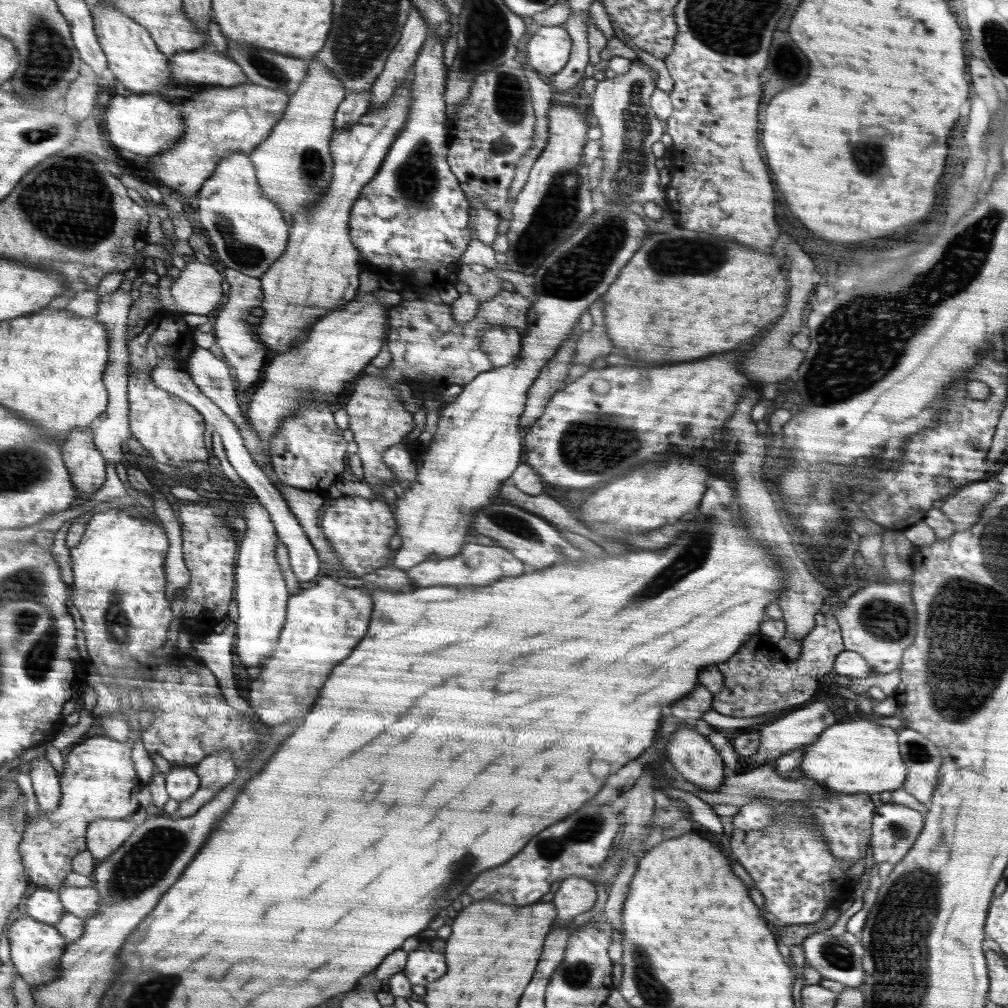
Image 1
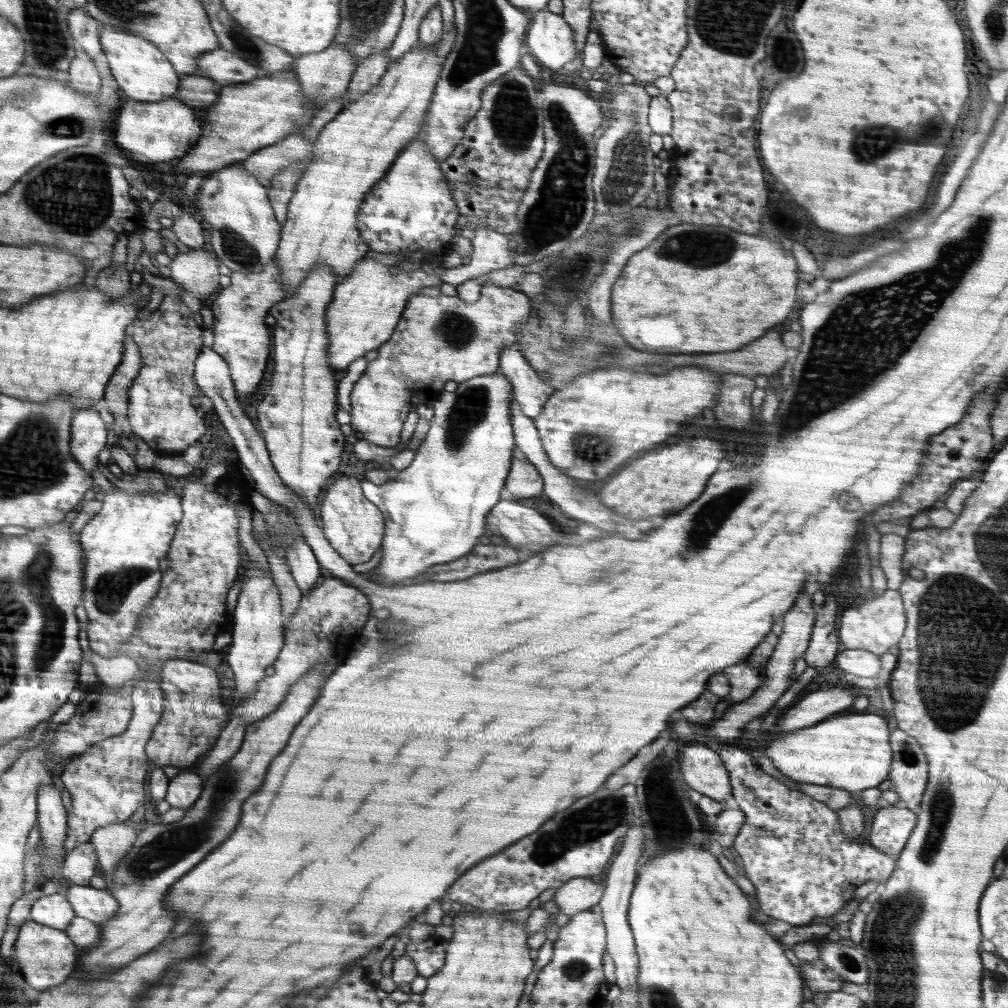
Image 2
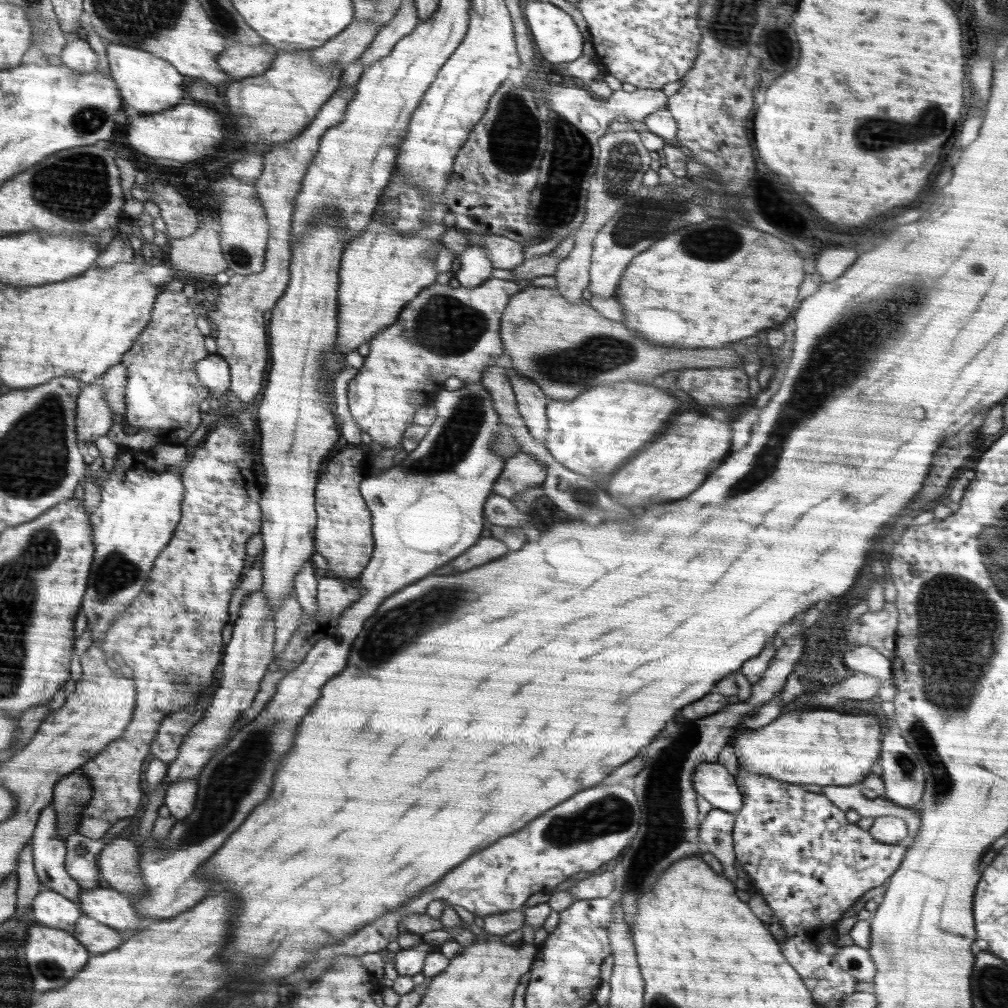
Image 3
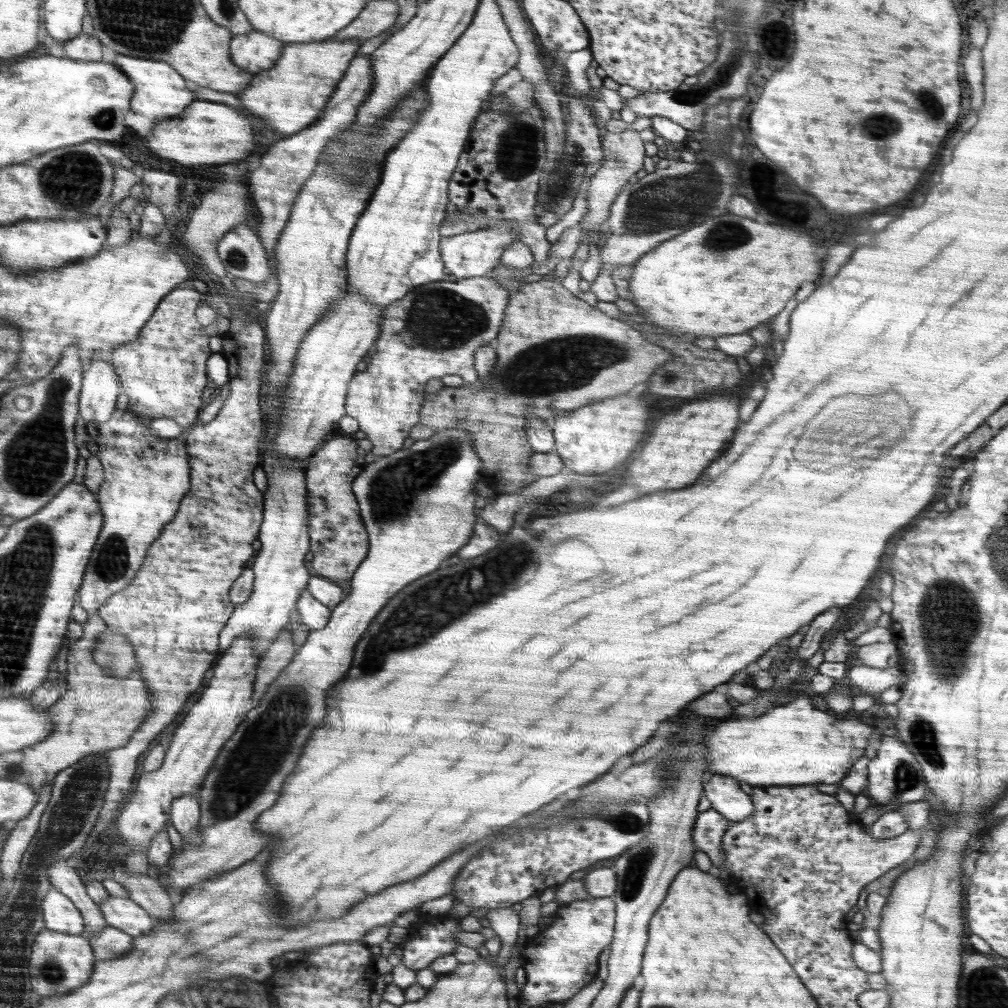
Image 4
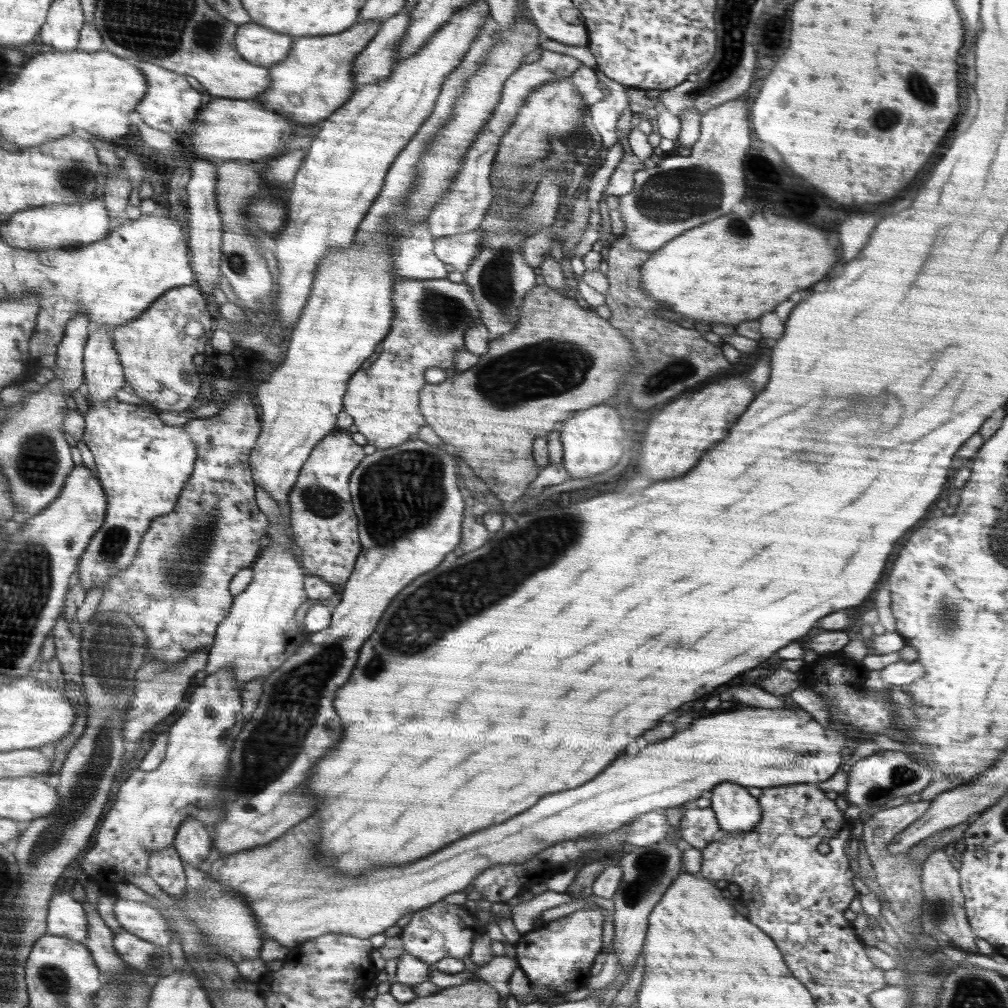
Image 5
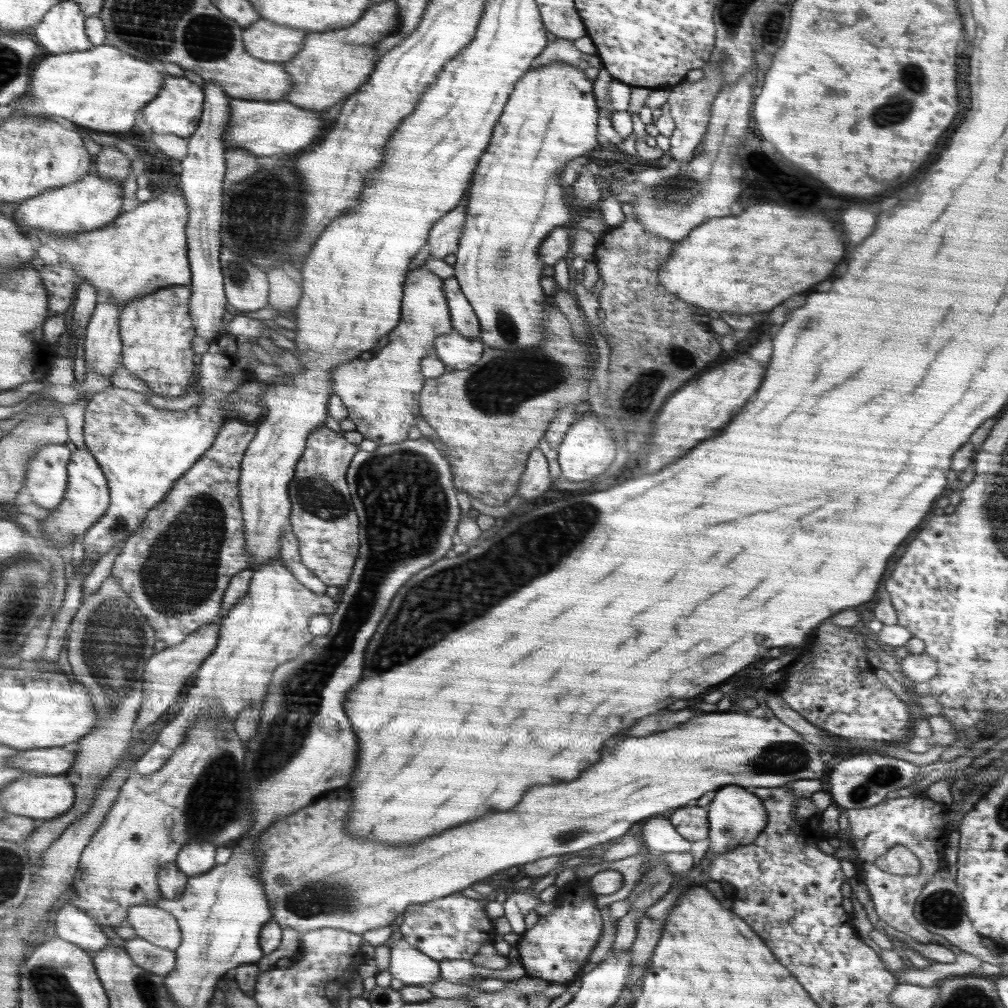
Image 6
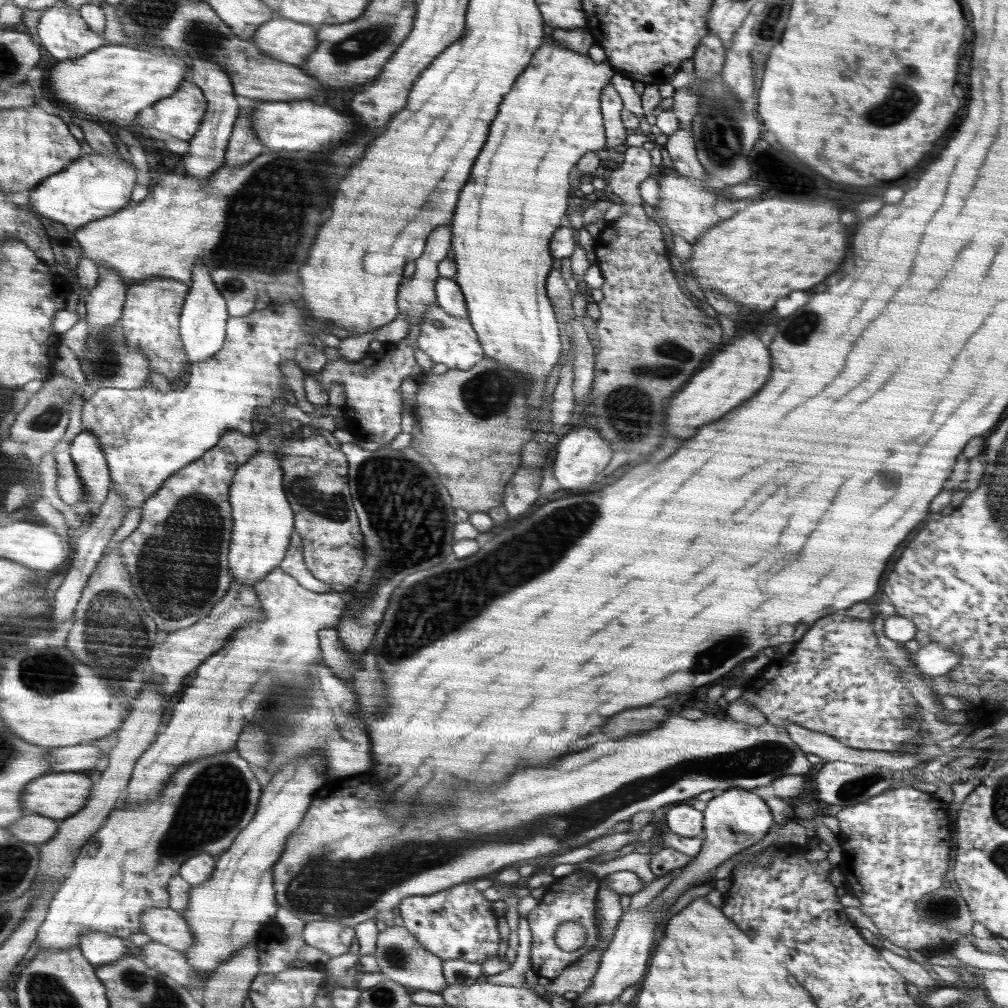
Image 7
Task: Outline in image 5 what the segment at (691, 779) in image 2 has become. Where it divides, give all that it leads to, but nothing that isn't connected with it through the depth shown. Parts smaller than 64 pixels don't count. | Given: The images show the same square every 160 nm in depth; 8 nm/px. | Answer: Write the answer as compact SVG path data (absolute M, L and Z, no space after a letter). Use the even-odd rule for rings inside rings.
M724 782L711 792L712 805L709 808L726 835L740 836L756 829L763 818L763 808L758 806L758 800L754 796L746 792L746 788Z

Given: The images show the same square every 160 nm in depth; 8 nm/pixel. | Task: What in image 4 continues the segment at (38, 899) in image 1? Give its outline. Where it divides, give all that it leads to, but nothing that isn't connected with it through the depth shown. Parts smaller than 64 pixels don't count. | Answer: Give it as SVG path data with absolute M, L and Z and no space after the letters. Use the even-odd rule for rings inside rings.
M54 888L43 898L43 918L50 930L82 935L84 921L72 901Z

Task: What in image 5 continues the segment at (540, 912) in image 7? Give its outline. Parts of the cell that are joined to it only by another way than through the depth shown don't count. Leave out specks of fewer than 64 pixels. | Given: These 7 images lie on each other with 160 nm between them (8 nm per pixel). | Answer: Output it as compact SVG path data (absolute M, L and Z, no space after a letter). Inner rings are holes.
M600 907L577 910L572 914L567 914L564 918L549 922L540 929L524 933L515 943L515 958L518 966L524 971L532 985L555 989L557 995L562 996L565 993L574 992L578 988L586 987L592 976L590 973L592 962L602 950L602 926L605 923L605 916L609 915L606 909L601 909Z

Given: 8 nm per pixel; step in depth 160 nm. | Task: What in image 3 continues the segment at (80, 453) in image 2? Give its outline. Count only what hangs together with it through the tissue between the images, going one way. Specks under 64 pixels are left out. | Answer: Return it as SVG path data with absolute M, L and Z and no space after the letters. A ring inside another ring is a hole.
M93 382L81 389L75 426L82 447L84 442L97 442L110 430L114 414L110 406L107 392L100 383Z

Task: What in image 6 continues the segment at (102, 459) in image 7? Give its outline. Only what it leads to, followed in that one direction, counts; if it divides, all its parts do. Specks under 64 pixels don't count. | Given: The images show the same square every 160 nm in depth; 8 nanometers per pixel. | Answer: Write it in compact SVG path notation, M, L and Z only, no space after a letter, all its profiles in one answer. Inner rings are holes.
M77 448L72 454L71 464L68 465L71 480L68 485L66 497L62 504L53 509L53 513L48 518L41 520L41 531L47 539L44 539L45 545L64 548L67 545L73 545L75 538L83 536L100 517L104 516L107 509L110 508L110 486L107 482L107 475L103 473L99 461L95 455L86 448Z

